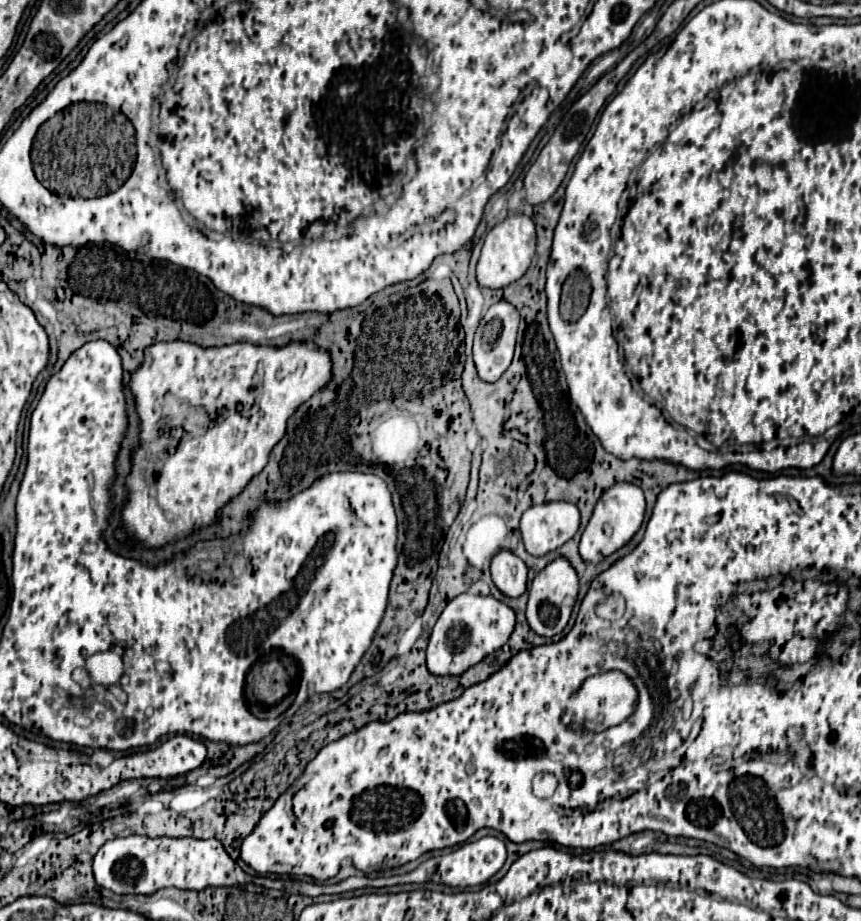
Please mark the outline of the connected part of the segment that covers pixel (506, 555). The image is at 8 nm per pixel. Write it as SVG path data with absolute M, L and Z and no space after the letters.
M508 549L498 551L492 557L492 581L506 597L520 597L526 591L526 563Z

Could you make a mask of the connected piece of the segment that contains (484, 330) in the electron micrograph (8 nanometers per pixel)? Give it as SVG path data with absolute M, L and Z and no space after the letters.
M498 301L486 311L486 315L484 315L484 319L478 325L476 335L474 335L474 363L476 363L480 379L496 381L508 369L508 365L512 361L512 355L514 355L518 321L520 321L520 313L508 301Z

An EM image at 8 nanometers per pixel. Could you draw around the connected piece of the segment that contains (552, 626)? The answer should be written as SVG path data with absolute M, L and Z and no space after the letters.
M556 557L552 563L548 563L542 571L536 573L532 585L530 585L530 597L528 597L528 607L526 607L526 619L530 627L538 635L552 637L560 633L572 613L572 607L578 597L578 575L576 569L570 565L566 557Z

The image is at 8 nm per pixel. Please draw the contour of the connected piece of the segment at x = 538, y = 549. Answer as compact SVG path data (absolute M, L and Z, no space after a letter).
M568 501L532 505L522 513L520 531L530 555L546 555L562 547L580 527L580 511Z

